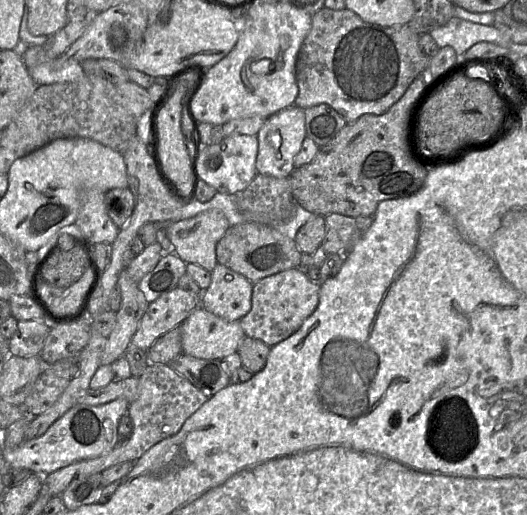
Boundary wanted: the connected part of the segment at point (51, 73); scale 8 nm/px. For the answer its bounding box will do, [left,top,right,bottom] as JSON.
[22,46,85,85]

